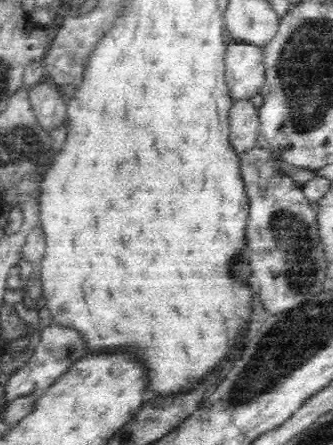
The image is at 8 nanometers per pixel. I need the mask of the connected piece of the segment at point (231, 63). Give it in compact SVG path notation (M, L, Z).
M230 41L226 49L225 82L233 103L249 102L260 93L264 66L259 47Z

